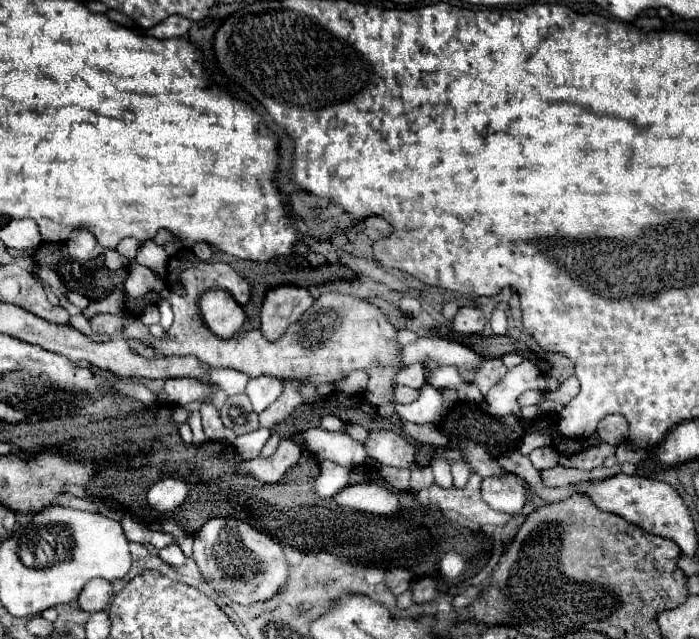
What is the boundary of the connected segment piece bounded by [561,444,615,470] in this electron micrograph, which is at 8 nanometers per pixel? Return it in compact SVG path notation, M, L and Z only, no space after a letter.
M603 444L603 446L595 446L589 450L583 450L579 454L573 454L573 456L561 456L561 464L569 466L569 468L593 470L593 468L599 468L603 464L603 460L611 454L615 454L615 448L609 444Z

